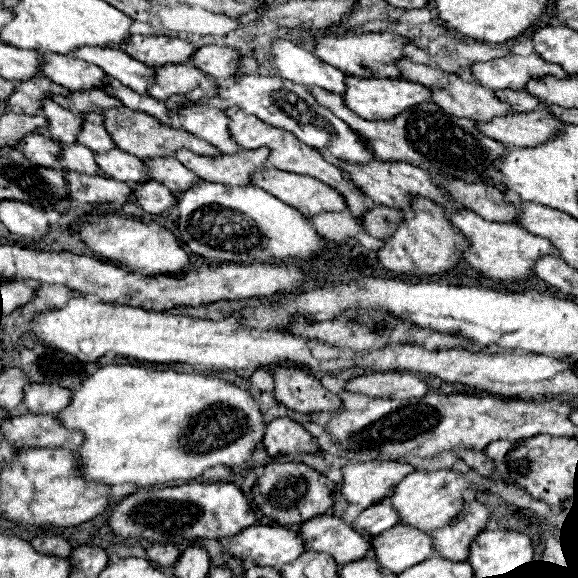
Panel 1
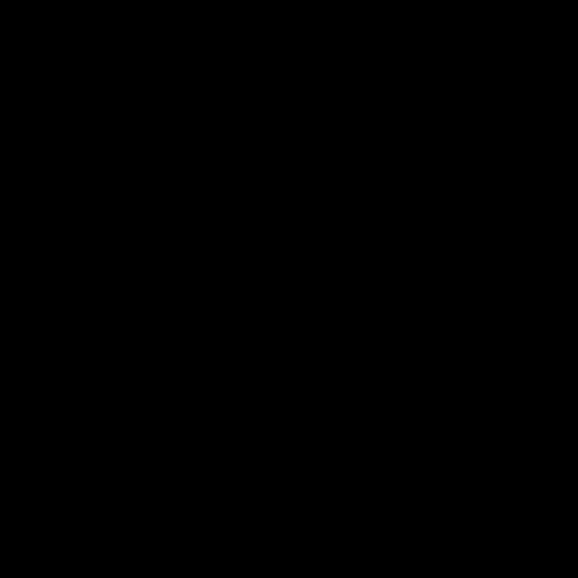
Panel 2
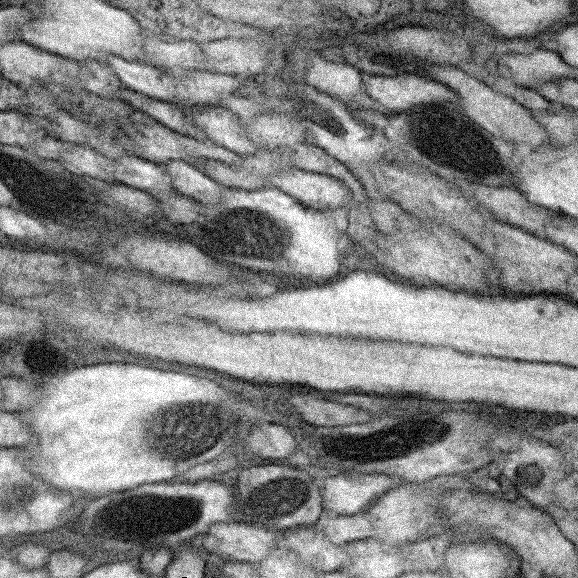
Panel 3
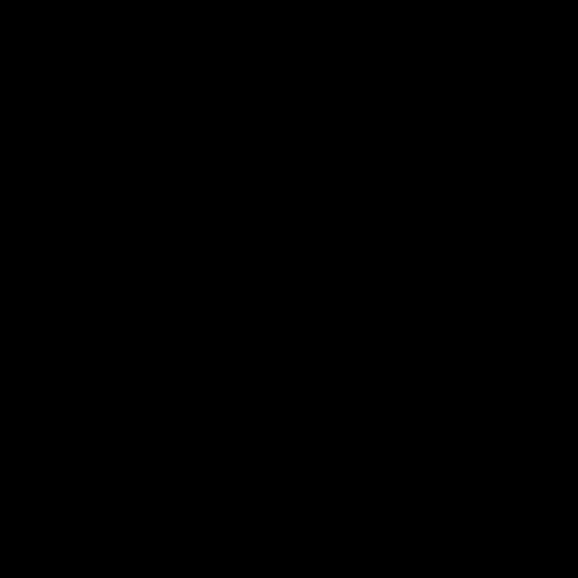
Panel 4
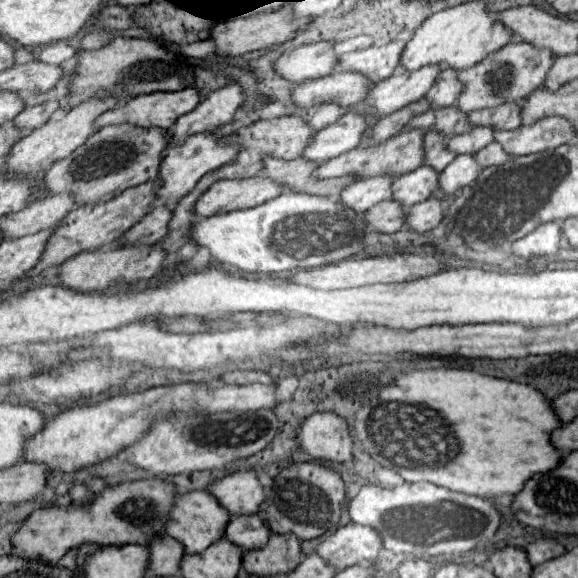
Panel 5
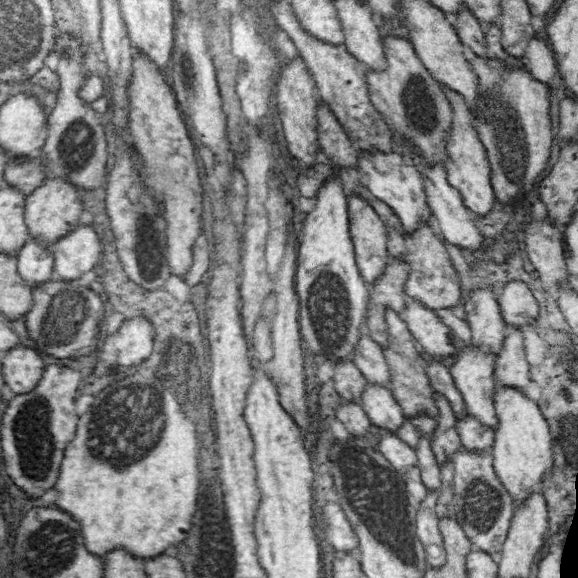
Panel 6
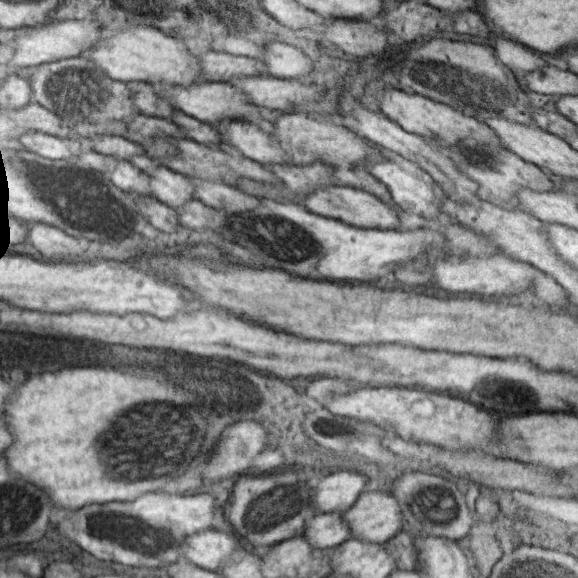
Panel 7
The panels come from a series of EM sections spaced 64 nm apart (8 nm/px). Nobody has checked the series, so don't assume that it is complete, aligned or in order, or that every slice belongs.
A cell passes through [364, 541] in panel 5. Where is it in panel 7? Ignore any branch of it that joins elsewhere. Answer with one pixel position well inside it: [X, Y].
[210, 549]

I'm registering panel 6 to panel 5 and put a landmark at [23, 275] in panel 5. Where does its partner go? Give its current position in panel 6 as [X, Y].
[297, 33]

